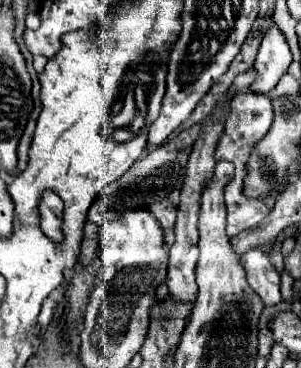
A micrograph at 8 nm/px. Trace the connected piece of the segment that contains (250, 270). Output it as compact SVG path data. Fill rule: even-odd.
M250 250L250 254L246 254L244 268L246 268L246 280L250 288L262 298L266 306L274 306L282 302L280 274L270 264L268 254L258 254L258 250Z

